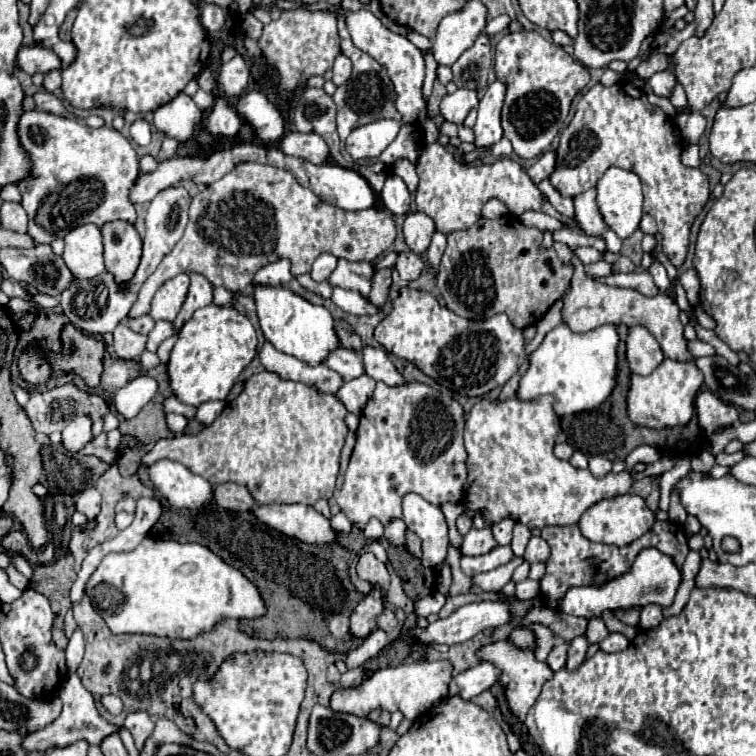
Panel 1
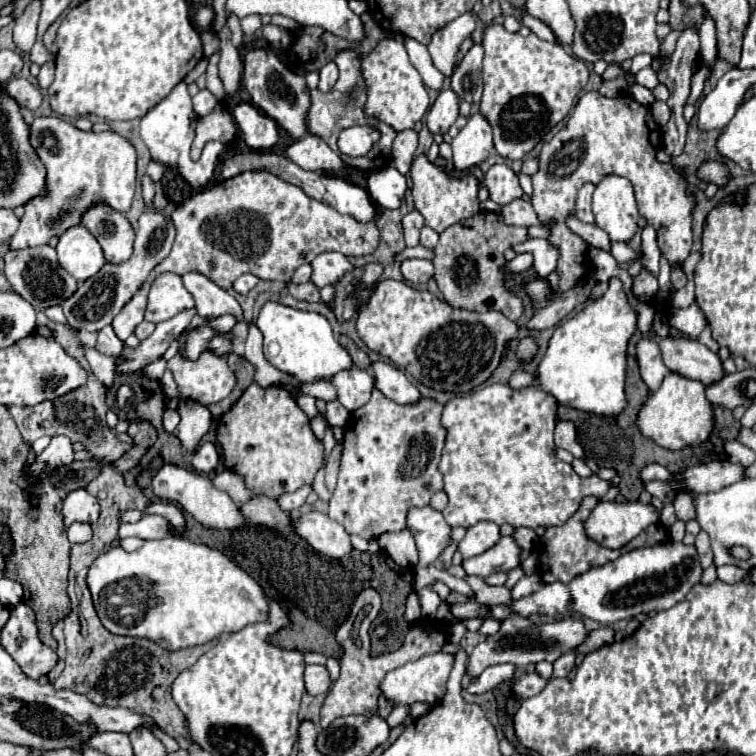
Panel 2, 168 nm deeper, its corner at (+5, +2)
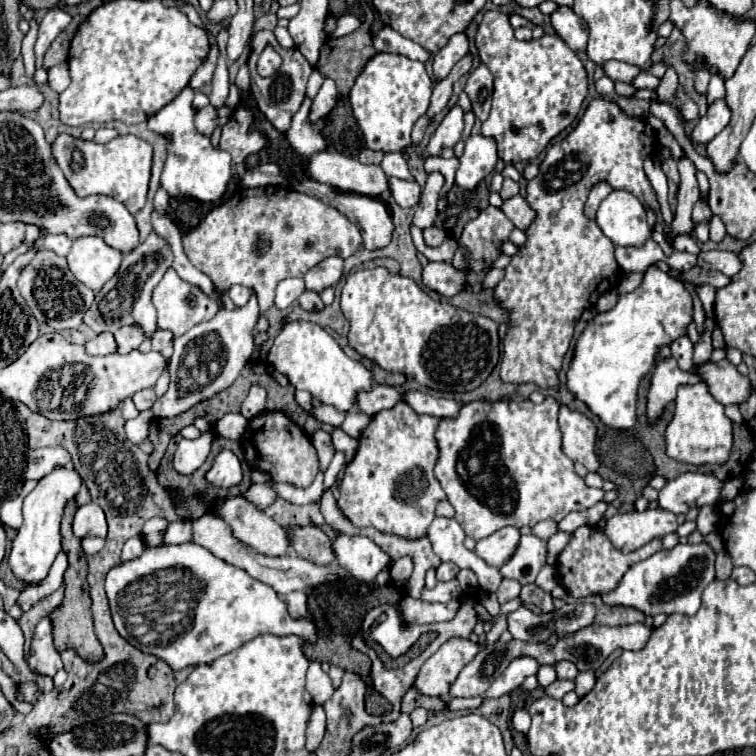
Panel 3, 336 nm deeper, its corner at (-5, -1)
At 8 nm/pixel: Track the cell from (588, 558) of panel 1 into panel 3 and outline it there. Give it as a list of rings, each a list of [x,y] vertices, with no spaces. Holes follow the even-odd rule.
[[[583,524],[575,532],[571,532],[569,544],[559,554],[557,574],[559,574],[559,580],[561,580],[563,588],[567,588],[567,592],[575,598],[601,594],[601,592],[609,592],[611,588],[615,588],[615,584],[619,582],[619,576],[623,576],[623,572],[627,572],[627,568],[631,564],[637,564],[639,560],[645,560],[647,556],[653,556],[661,548],[663,548],[661,538],[653,538],[649,544],[641,546],[639,550],[623,554],[617,548],[613,548],[613,544],[607,540],[607,536],[599,528]]]

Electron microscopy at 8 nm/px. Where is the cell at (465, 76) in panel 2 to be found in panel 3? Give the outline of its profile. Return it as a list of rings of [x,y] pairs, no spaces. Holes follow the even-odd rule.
[[[481,62],[477,70],[473,70],[467,78],[465,92],[471,98],[473,112],[479,120],[487,120],[491,110],[491,92],[493,92],[493,76],[489,68]]]

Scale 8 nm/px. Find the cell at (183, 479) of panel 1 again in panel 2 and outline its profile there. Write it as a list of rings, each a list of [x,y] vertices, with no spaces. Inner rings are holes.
[[[163,465],[157,471],[157,475],[153,477],[153,491],[161,499],[177,503],[183,511],[191,513],[201,525],[205,525],[209,529],[229,529],[229,531],[233,531],[233,529],[239,529],[245,523],[245,517],[243,517],[239,505],[225,491],[215,489],[207,475],[191,473],[183,467],[177,467],[177,465]]]

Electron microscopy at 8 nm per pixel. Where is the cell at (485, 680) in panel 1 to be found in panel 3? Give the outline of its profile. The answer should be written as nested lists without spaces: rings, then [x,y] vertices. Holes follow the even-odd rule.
[[[521,656],[519,660],[513,660],[509,664],[509,668],[489,686],[489,690],[485,692],[487,698],[499,698],[503,694],[513,692],[515,688],[519,688],[523,684],[523,680],[531,674],[535,674],[539,670],[537,660],[531,660],[527,656]]]

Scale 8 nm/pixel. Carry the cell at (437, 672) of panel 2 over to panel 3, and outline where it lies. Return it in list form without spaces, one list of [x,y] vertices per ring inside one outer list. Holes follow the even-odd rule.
[[[449,640],[445,642],[419,670],[413,688],[425,696],[445,696],[457,680],[459,672],[477,656],[479,644],[471,640]]]

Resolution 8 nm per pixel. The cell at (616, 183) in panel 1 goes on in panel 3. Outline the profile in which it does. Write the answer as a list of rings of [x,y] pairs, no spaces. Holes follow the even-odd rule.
[[[613,190],[599,206],[595,222],[613,244],[643,246],[651,238],[645,208],[627,190]]]

